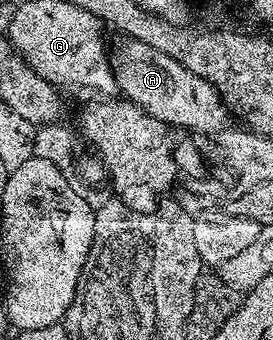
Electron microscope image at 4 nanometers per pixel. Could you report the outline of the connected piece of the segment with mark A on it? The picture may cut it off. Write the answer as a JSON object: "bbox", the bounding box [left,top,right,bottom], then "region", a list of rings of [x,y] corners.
{"bbox":[111,39,231,133],"region":[[[121,39],[117,54],[111,57],[112,70],[116,76],[116,88],[136,103],[147,115],[164,122],[165,125],[181,129],[194,129],[197,133],[209,133],[221,125],[231,113],[220,94],[205,78],[200,78],[187,67],[180,65],[170,55],[153,50],[147,44],[130,39]]]}

